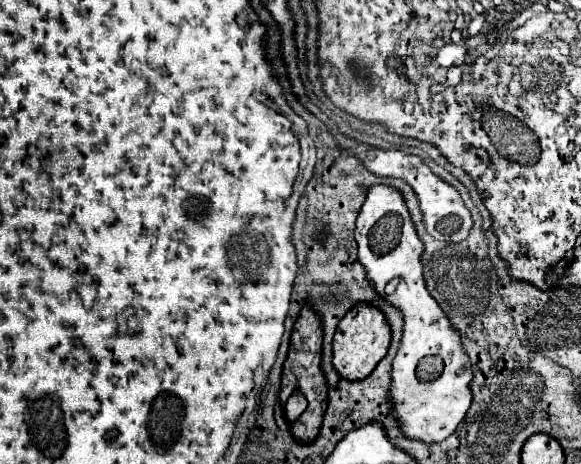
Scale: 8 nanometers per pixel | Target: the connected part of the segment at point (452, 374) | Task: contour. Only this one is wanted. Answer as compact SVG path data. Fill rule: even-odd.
M386 183L372 185L360 209L354 237L358 243L360 263L368 269L368 279L374 283L378 293L386 295L386 299L404 313L404 335L392 363L392 413L398 417L406 437L426 443L444 441L464 421L472 405L470 381L474 371L462 345L460 331L450 325L450 319L426 289L424 263L420 261L424 243L418 237L402 191ZM392 279L398 279L398 285L392 293L386 293L386 285ZM426 355L440 355L444 359L444 371L436 381L420 381L416 377L416 365Z

